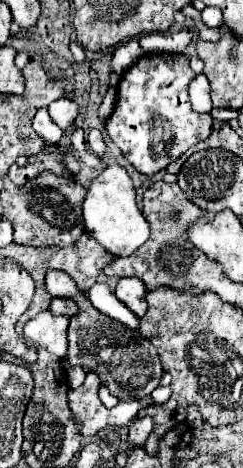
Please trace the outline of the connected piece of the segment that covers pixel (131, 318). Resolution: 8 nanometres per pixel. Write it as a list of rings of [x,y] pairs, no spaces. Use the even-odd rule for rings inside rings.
[[[95,283],[89,289],[89,297],[87,297],[93,307],[105,315],[109,315],[111,319],[123,323],[129,329],[139,329],[139,319],[135,315],[131,315],[131,311],[113,295],[113,291],[107,287],[107,283]]]

